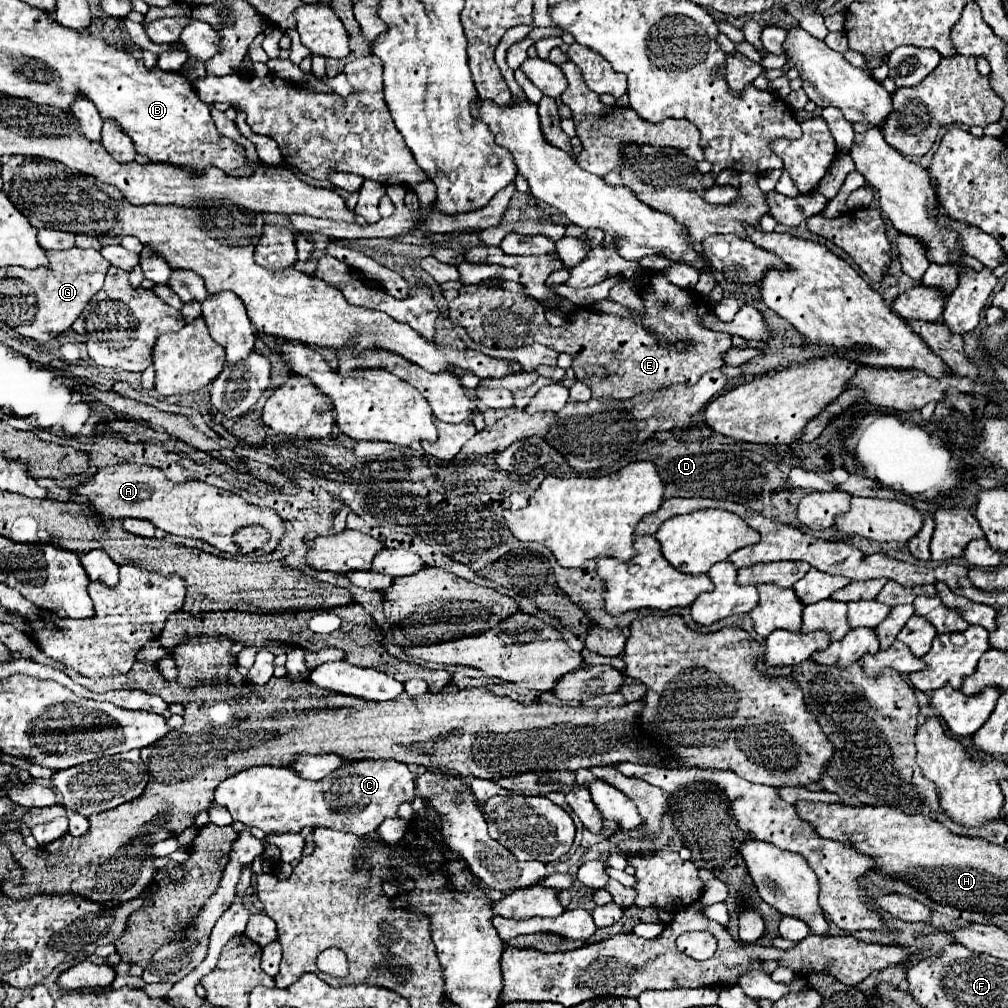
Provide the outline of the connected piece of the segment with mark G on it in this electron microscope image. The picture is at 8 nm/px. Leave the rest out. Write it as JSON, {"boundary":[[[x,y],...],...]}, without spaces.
{"boundary":[[[74,247],[66,251],[46,251],[46,257],[50,261],[48,267],[18,267],[18,277],[22,277],[22,281],[34,289],[34,321],[30,321],[30,325],[18,325],[18,333],[32,337],[38,343],[46,343],[58,333],[70,329],[88,301],[102,289],[106,271],[110,267],[110,263],[96,249]]]}

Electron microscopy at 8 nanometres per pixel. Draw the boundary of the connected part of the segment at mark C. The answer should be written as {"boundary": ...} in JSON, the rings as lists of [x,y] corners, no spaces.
{"boundary":[[[356,761],[348,763],[326,779],[302,779],[290,767],[252,767],[224,779],[216,787],[214,803],[226,807],[244,825],[272,833],[300,833],[304,827],[328,827],[364,837],[386,819],[396,817],[402,803],[414,799],[414,775],[398,761]]]}

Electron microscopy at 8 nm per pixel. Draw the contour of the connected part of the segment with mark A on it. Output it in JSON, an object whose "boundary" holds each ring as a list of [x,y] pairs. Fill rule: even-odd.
{"boundary":[[[114,465],[98,471],[92,479],[76,487],[78,495],[84,495],[90,499],[92,507],[102,517],[114,517],[114,519],[146,519],[154,527],[164,529],[172,535],[184,535],[184,537],[196,537],[202,541],[208,541],[210,545],[218,547],[220,551],[232,553],[232,535],[240,527],[258,523],[268,529],[270,541],[266,547],[266,553],[274,551],[274,547],[280,543],[284,535],[284,519],[270,507],[260,507],[244,501],[240,495],[232,491],[216,489],[214,485],[208,485],[204,481],[184,481],[184,483],[172,483],[162,469],[150,467],[150,465]]]}

